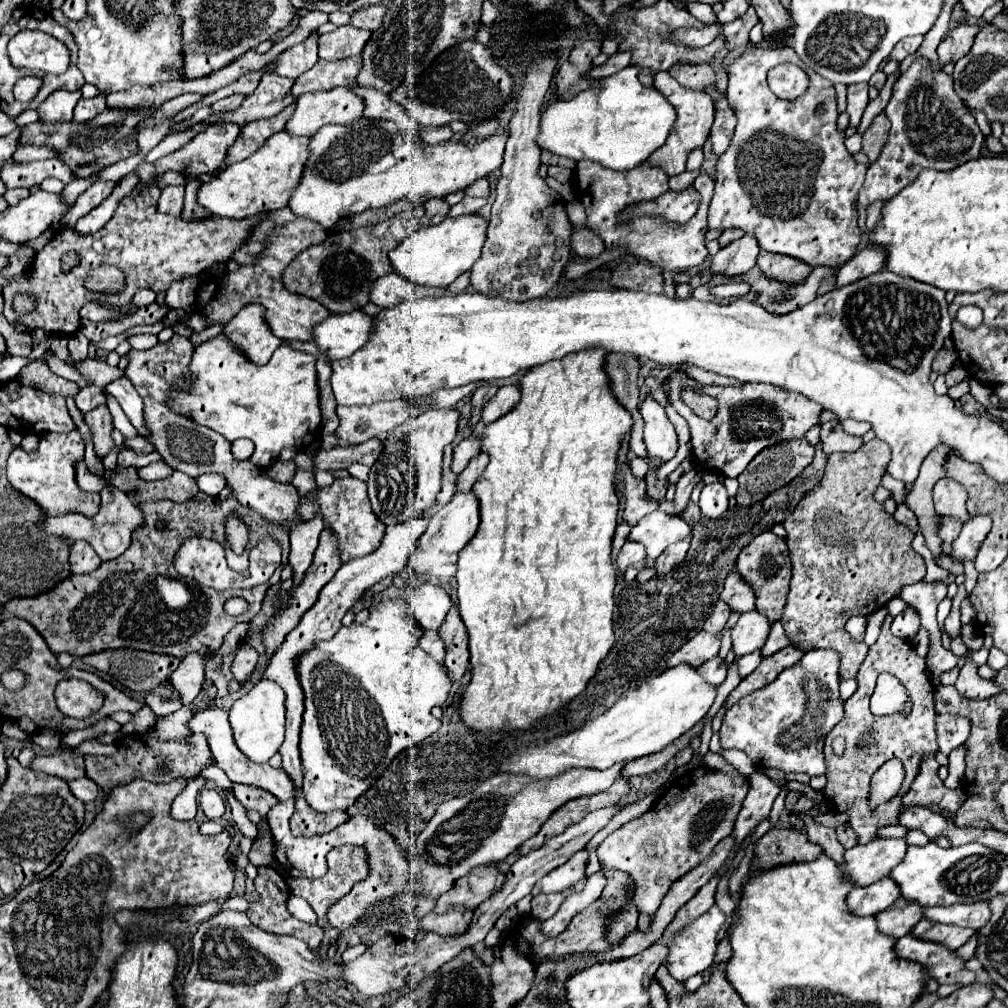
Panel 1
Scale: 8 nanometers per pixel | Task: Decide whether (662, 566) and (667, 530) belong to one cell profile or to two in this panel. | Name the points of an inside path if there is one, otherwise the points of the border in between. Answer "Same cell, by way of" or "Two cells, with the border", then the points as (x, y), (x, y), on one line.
Two cells, with the border (652, 563), (656, 561), (656, 559), (671, 544), (674, 544), (679, 540), (684, 540), (687, 536), (692, 535)

